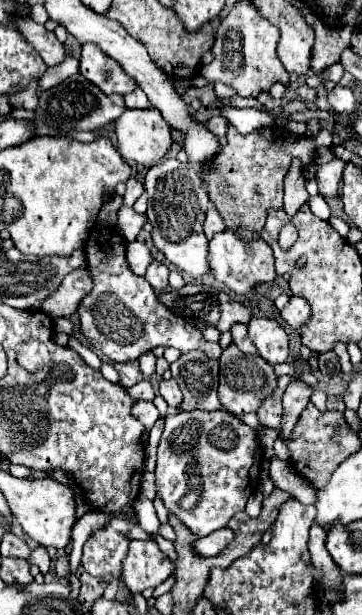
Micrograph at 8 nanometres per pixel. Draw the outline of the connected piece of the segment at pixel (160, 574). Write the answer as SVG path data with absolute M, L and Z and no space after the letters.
M132 540L128 544L128 554L122 562L122 576L132 594L156 588L172 574L172 570L174 566L170 558L154 540Z

